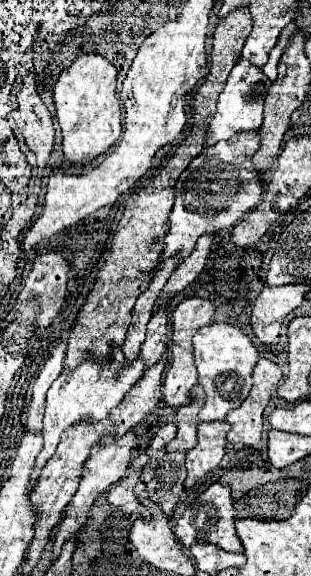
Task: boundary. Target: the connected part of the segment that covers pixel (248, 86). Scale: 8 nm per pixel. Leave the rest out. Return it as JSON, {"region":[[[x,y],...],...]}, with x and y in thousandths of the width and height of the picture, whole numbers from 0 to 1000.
{"region":[[[768,106],[749,116],[717,161],[704,165],[691,203],[659,234],[659,255],[678,255],[704,245],[736,245],[762,231],[781,231],[781,227],[826,227],[846,210],[846,175],[852,175],[865,148],[871,148],[871,141],[846,130],[846,123],[833,116],[807,113],[801,106]]]}

